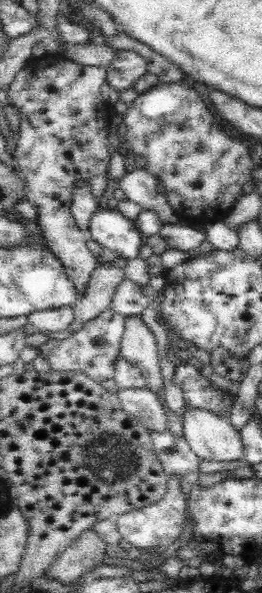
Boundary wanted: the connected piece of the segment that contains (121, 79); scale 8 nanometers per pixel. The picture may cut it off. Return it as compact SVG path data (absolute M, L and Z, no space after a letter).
M118 51L114 61L108 65L108 75L106 81L116 89L116 91L126 91L134 87L138 79L142 79L150 71L150 63L138 55L136 51Z

